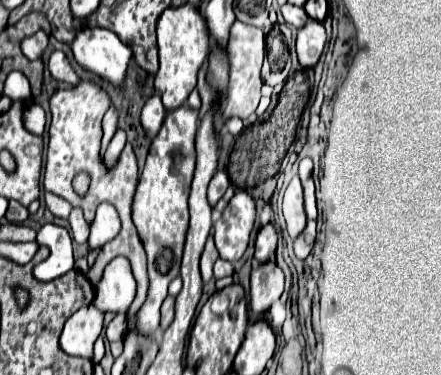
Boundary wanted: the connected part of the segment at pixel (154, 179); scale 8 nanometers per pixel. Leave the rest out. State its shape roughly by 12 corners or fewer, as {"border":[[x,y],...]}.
{"border":[[170,111],[132,219],[148,255],[134,331],[154,339],[180,273],[198,111]]}

